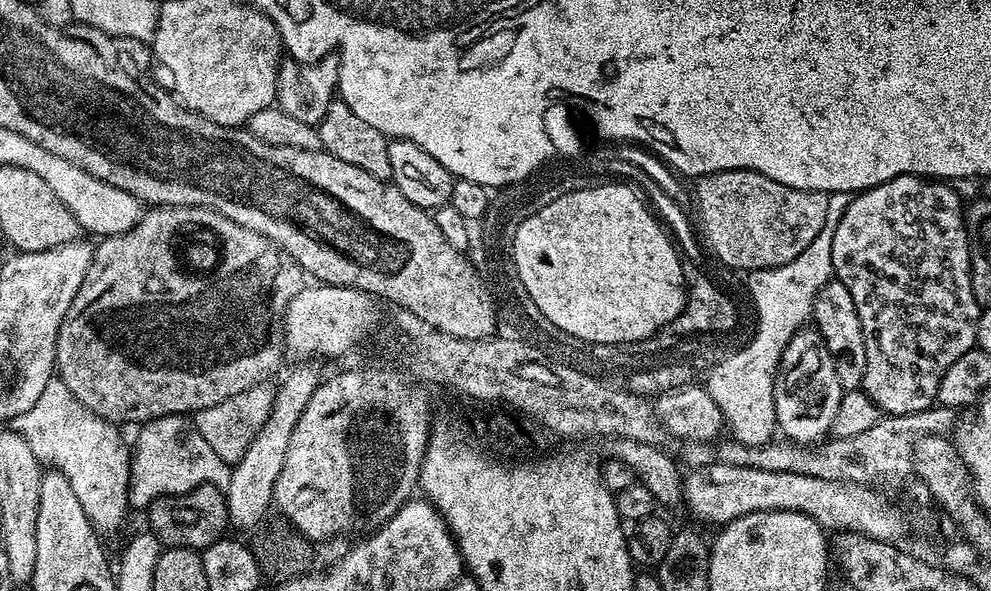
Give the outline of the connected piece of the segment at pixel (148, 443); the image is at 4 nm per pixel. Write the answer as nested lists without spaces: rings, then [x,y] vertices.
[[[185,415],[159,416],[139,427],[129,461],[131,466],[128,502],[131,509],[147,509],[160,496],[179,496],[200,485],[214,485],[224,491],[230,484],[231,465],[208,446]]]

